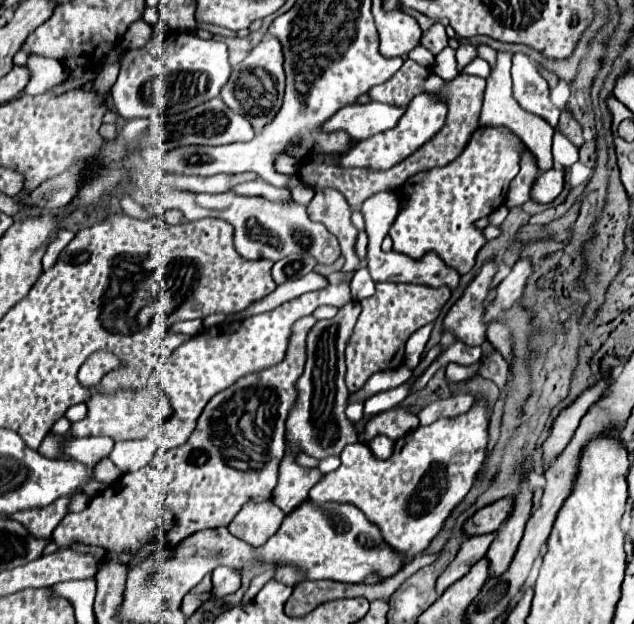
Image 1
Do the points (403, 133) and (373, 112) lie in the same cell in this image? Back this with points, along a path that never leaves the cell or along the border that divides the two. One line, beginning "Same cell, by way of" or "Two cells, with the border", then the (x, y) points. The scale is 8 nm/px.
Two cells, with the border (354, 143), (367, 139), (371, 135), (394, 129), (399, 124), (401, 117), (406, 113), (407, 106)

